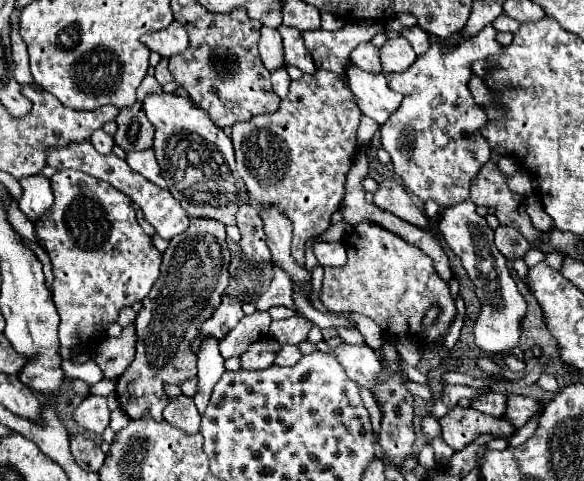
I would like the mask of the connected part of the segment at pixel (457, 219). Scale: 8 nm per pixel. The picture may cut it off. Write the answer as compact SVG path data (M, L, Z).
M471 200L453 204L449 208L441 208L437 228L453 250L453 254L463 262L471 282L475 284L475 294L481 300L481 314L475 322L475 344L477 348L489 354L509 352L519 344L519 330L521 318L527 310L523 296L519 294L515 280L507 268L507 260L497 250L493 242L493 230L487 226L485 218L475 212L475 204Z

